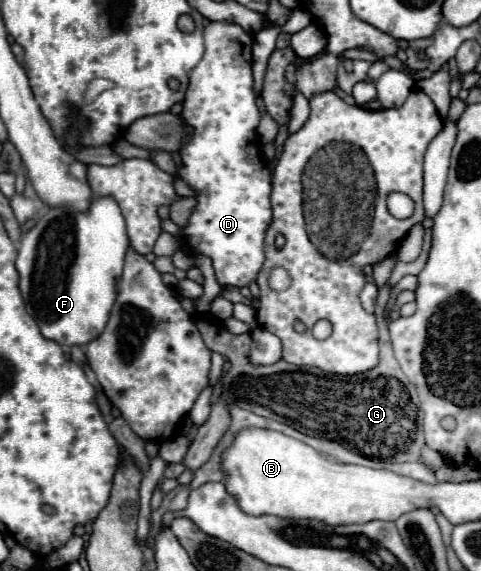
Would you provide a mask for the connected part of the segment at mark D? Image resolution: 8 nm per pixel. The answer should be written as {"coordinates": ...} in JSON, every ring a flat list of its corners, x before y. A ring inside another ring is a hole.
{"coordinates":[[211,21,205,27,205,55,191,73,191,83,187,87,181,111,187,125,195,129,195,137,191,137,191,141,187,141,187,145,183,145,181,149,183,167,179,169,179,177,185,179,193,191,199,193,197,207,189,219,189,225,185,227,186,246,193,255,205,253,213,259,219,285,235,287,245,287,251,281,255,281,263,265,263,237,267,227,271,225,271,171,259,159,259,143,255,141,261,117,253,93,251,47,253,35,245,31,241,25,231,21]]}

